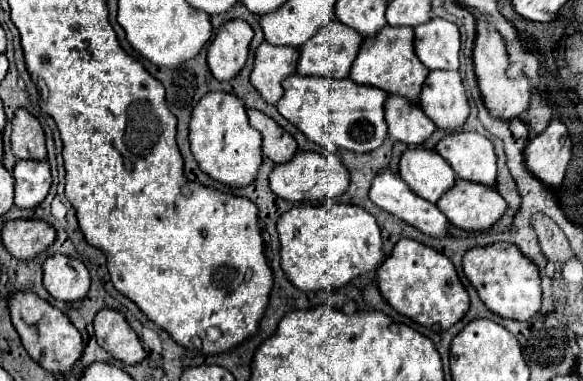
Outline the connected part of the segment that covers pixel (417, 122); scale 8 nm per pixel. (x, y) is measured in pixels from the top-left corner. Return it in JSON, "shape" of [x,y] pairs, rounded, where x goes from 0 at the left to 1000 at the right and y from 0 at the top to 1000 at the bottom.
{"shape":[[[664,255],[660,312],[667,328],[667,360],[698,381],[719,381],[746,344],[743,318],[722,291],[719,276],[702,276],[688,255]]]}

